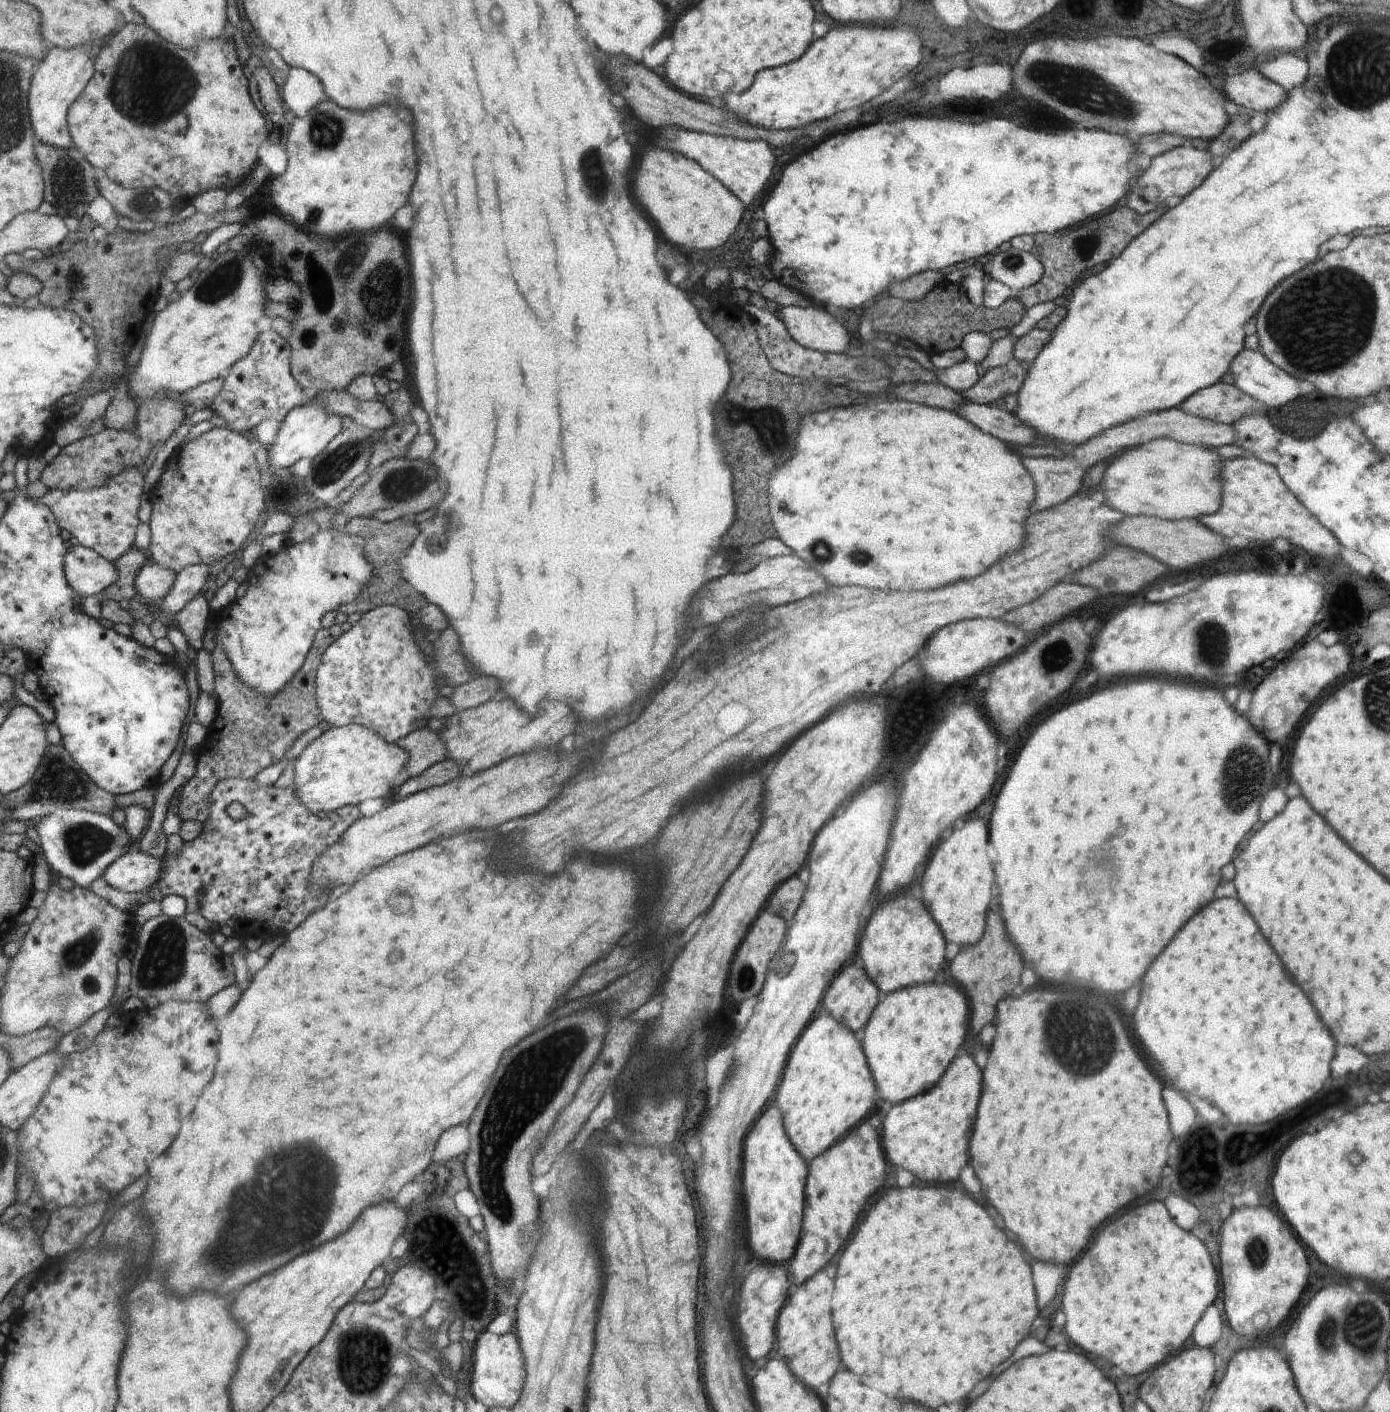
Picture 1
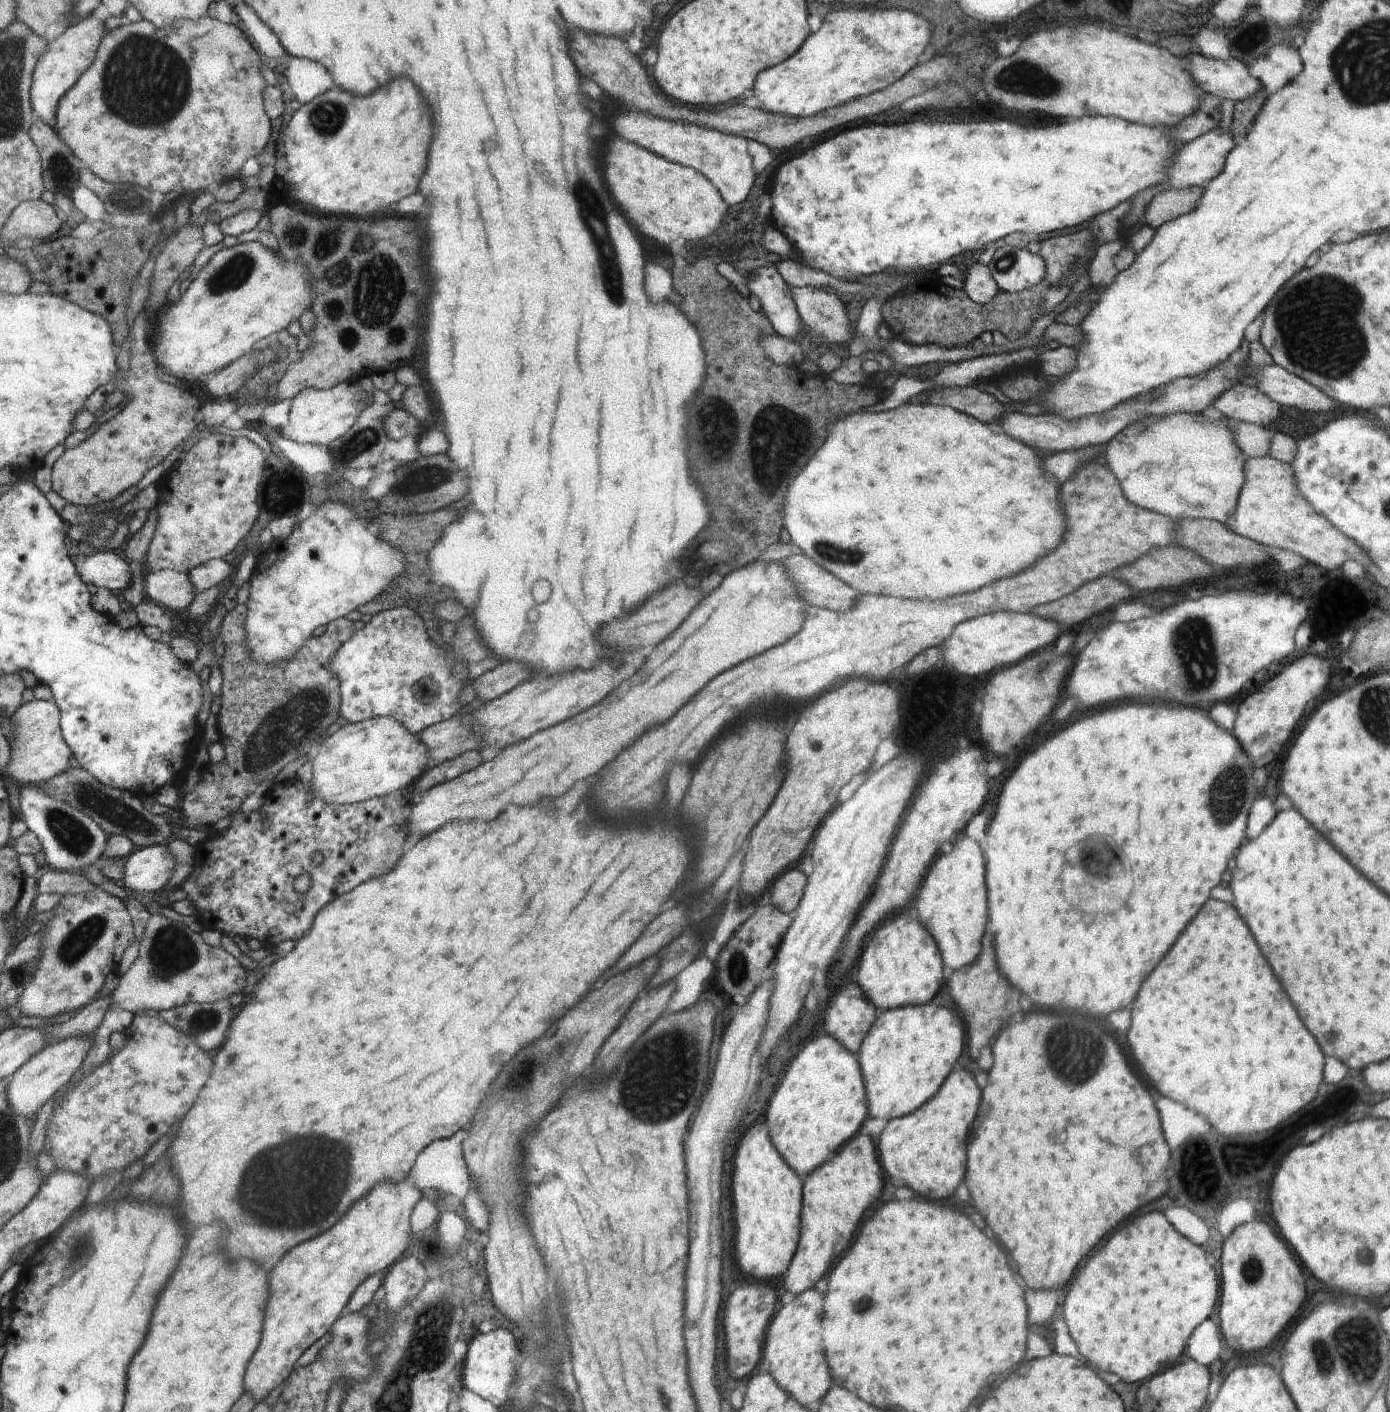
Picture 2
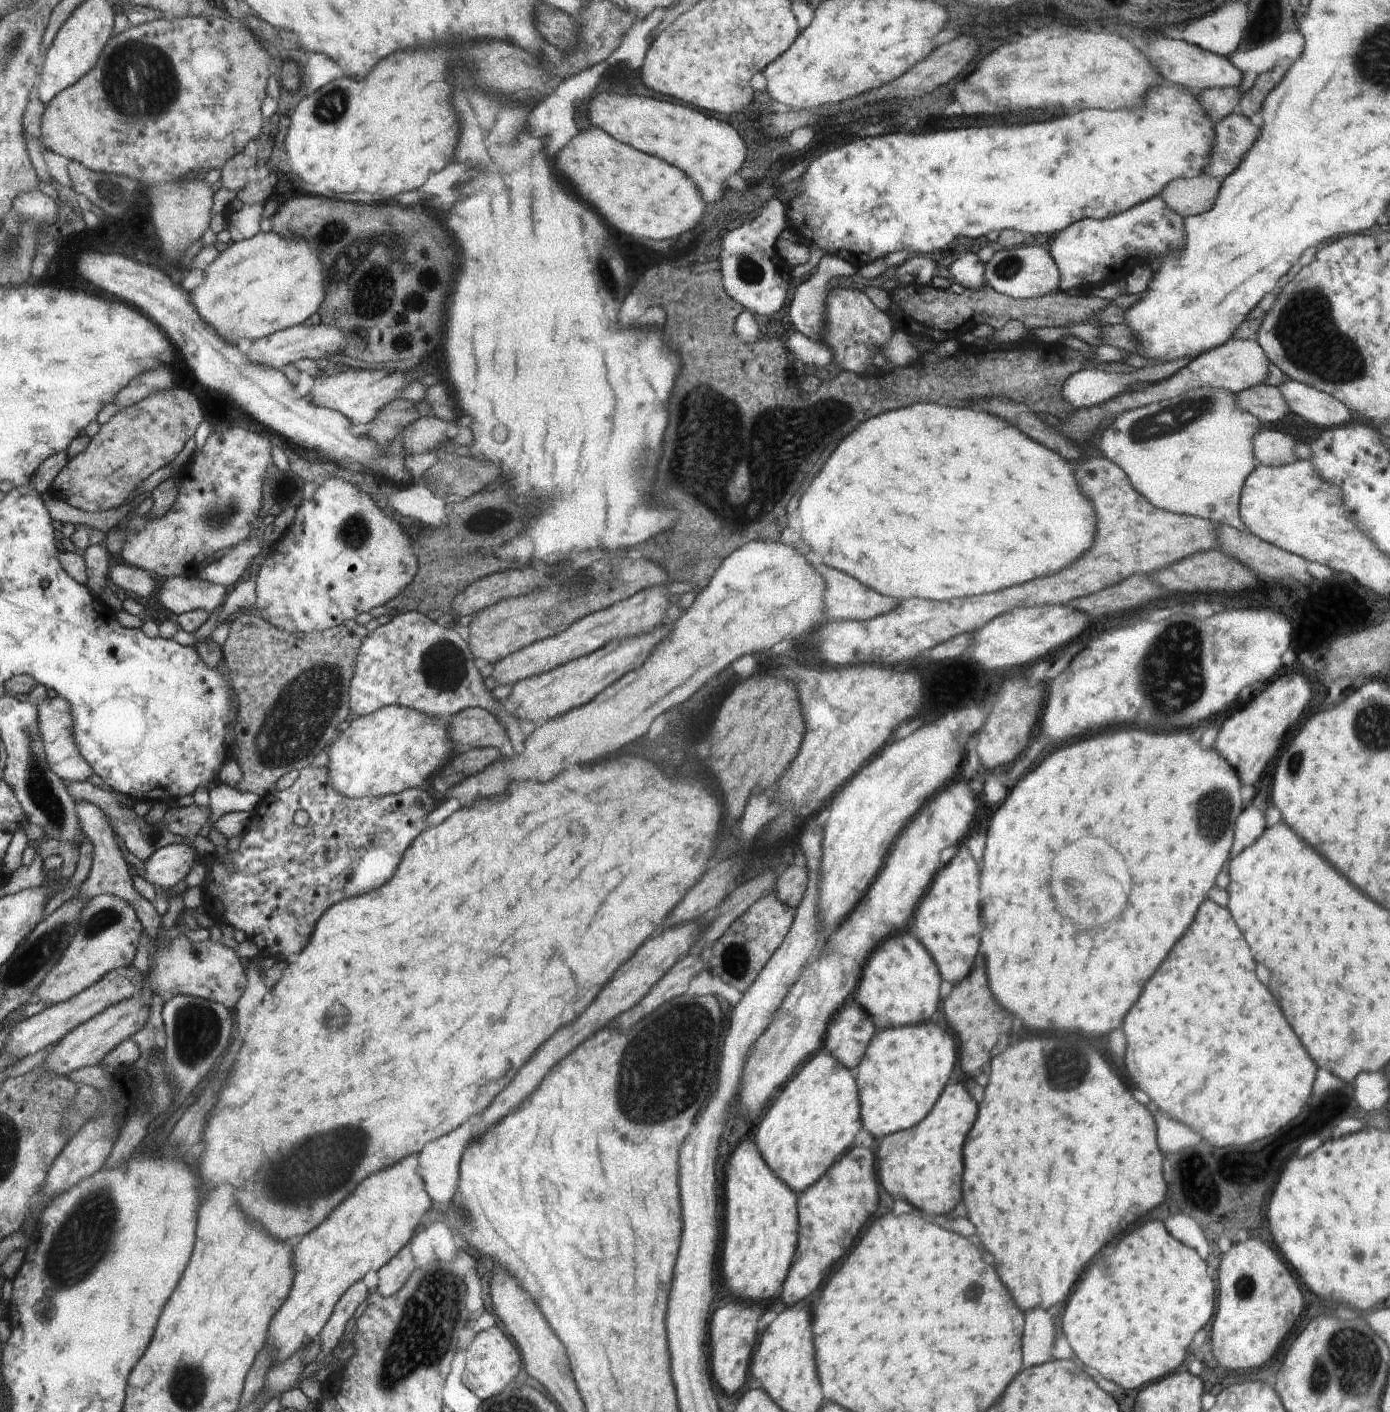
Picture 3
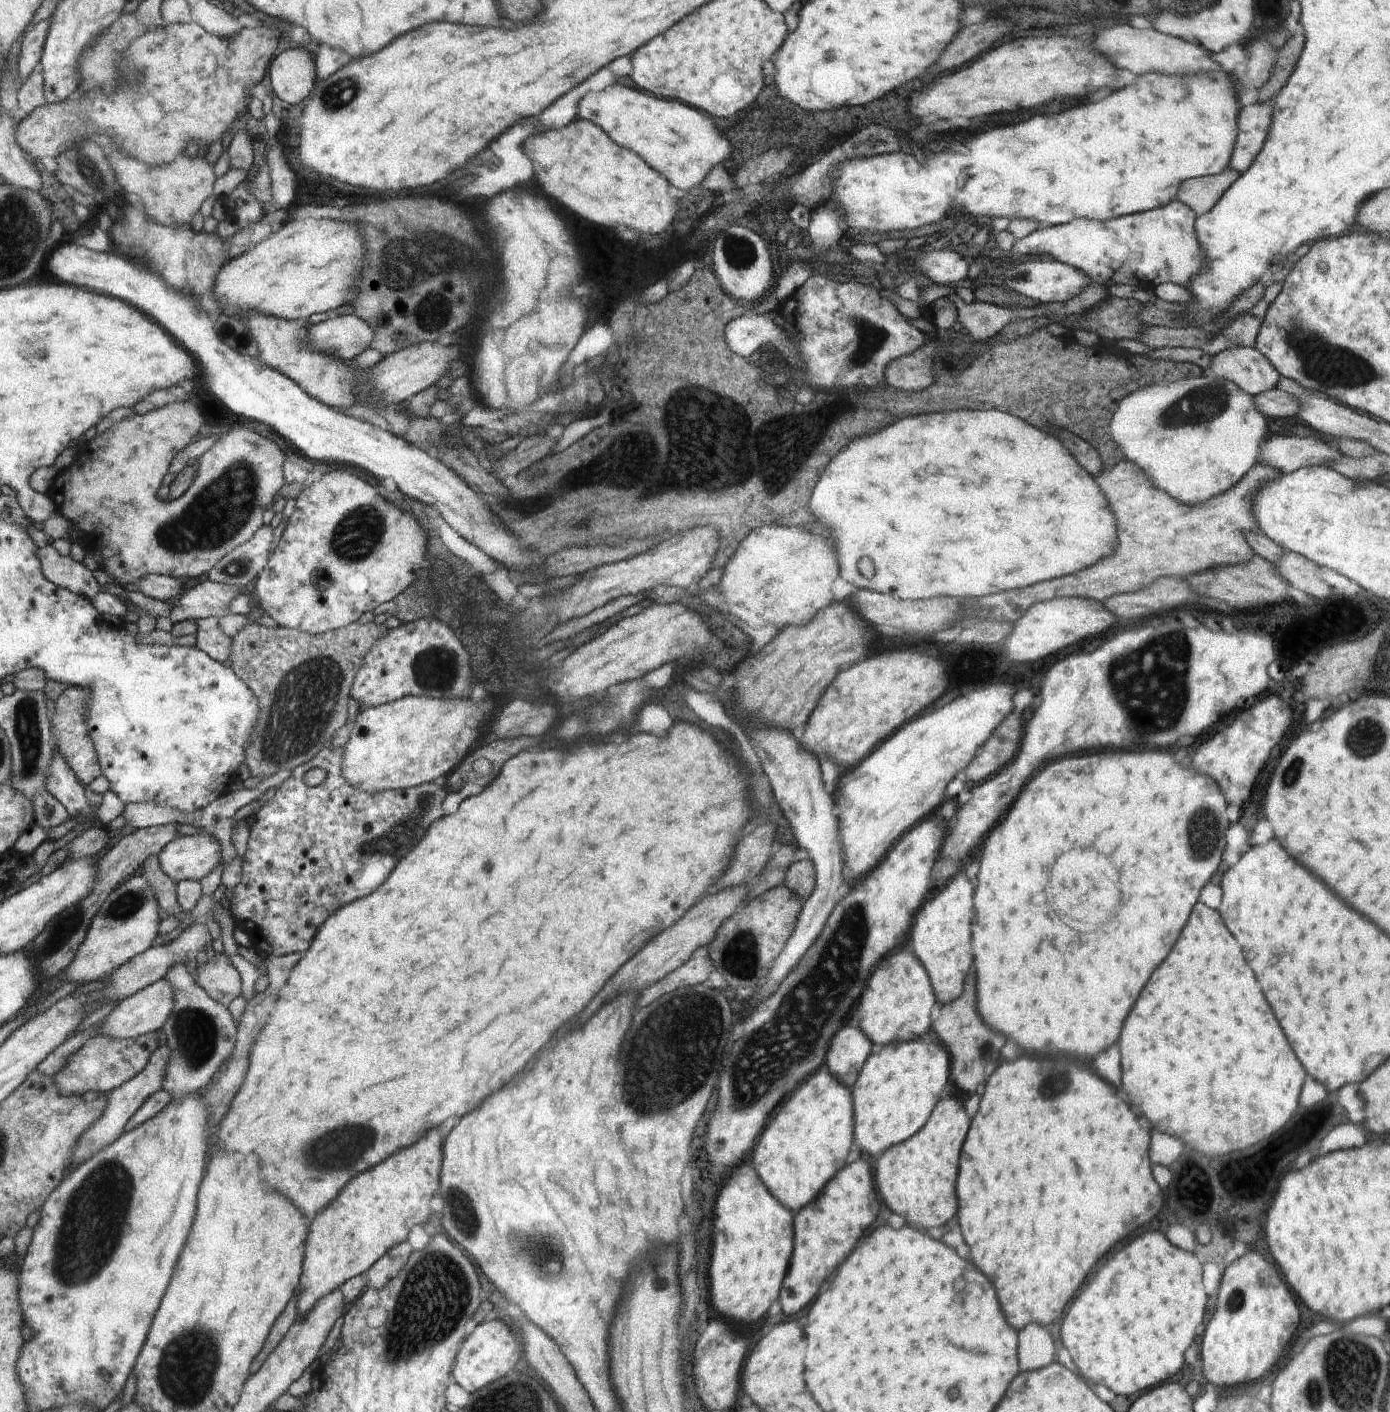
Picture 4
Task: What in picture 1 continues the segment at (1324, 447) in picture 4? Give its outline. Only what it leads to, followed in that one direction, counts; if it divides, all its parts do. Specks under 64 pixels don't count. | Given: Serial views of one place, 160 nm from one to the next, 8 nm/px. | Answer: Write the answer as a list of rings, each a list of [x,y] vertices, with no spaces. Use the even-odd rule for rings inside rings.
[[[1179,407],[1154,412],[1141,412],[1128,422],[1108,427],[1100,434],[1089,438],[1069,449],[1062,458],[1056,457],[1025,457],[1022,464],[1029,470],[1035,482],[1035,499],[1031,512],[1041,511],[1067,501],[1073,494],[1083,488],[1083,480],[1088,471],[1102,460],[1116,456],[1120,450],[1140,446],[1155,438],[1171,438],[1176,442],[1202,445],[1208,449],[1218,448],[1224,444],[1235,444],[1239,440],[1237,430],[1229,424],[1214,422],[1183,411]]]

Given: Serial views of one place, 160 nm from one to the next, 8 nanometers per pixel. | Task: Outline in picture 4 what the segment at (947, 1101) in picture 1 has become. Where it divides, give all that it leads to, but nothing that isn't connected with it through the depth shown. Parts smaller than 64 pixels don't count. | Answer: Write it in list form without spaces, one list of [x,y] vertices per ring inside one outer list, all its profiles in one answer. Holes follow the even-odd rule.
[[[946,1097],[937,1102],[930,1118],[914,1136],[903,1143],[891,1146],[880,1156],[876,1164],[876,1180],[880,1190],[881,1202],[884,1202],[894,1214],[900,1214],[908,1226],[914,1228],[936,1228],[950,1222],[956,1216],[956,1176],[958,1176],[958,1156],[962,1142],[966,1138],[970,1120],[966,1118],[964,1104],[953,1097]]]

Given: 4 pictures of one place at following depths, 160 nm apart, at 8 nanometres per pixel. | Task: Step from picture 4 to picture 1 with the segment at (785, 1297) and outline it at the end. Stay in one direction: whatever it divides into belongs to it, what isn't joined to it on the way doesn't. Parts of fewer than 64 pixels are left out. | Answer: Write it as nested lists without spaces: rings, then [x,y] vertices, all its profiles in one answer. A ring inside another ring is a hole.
[[[867,1122],[854,1127],[828,1151],[810,1161],[806,1188],[801,1237],[792,1262],[789,1277],[795,1285],[804,1285],[824,1268],[850,1236],[860,1212],[870,1196],[878,1192],[886,1176],[886,1157],[880,1148],[878,1131]]]

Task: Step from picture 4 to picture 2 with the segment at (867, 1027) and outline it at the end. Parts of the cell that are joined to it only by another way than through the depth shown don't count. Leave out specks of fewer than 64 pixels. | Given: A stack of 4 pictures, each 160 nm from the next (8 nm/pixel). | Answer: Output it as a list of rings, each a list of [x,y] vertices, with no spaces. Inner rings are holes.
[[[906,914],[902,916],[889,916],[884,918],[870,933],[864,943],[864,948],[859,956],[860,964],[855,970],[858,974],[853,980],[864,990],[864,994],[878,1010],[890,1010],[890,1008],[900,1008],[900,1006],[914,1006],[914,1004],[929,1004],[937,1000],[940,989],[944,983],[942,954],[940,948],[934,940],[934,936],[924,928],[924,924],[918,920],[914,914],[908,918]]]

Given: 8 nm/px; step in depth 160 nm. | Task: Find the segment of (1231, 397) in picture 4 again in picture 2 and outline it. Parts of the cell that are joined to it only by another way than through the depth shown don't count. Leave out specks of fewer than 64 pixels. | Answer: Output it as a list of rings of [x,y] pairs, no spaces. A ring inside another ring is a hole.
[[[1176,412],[1176,414],[1160,414],[1160,416],[1146,416],[1142,420],[1136,420],[1134,424],[1130,424],[1128,428],[1124,428],[1120,434],[1114,436],[1108,446],[1106,446],[1106,462],[1107,467],[1110,472],[1112,472],[1114,478],[1118,480],[1120,488],[1122,488],[1122,494],[1124,498],[1134,504],[1134,506],[1140,506],[1144,510],[1150,510],[1150,512],[1160,514],[1160,516],[1166,516],[1169,519],[1207,519],[1220,522],[1226,525],[1226,522],[1230,518],[1234,517],[1234,512],[1237,508],[1237,501],[1240,492],[1242,491],[1242,486],[1244,486],[1244,462],[1246,462],[1246,457],[1242,454],[1240,448],[1236,446],[1234,442],[1234,434],[1232,434],[1232,428],[1228,426],[1228,422],[1234,422],[1234,420],[1228,420],[1223,416],[1219,416],[1215,413],[1209,412],[1205,414],[1190,414],[1190,412]]]

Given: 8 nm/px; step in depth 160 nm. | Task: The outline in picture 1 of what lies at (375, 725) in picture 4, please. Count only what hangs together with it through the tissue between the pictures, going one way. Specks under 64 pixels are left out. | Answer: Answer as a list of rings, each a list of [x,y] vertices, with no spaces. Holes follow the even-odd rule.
[[[348,725],[326,729],[299,754],[294,766],[294,786],[311,813],[332,812],[357,805],[368,798],[383,798],[392,790],[392,780],[408,762],[406,749],[385,741],[374,729]]]

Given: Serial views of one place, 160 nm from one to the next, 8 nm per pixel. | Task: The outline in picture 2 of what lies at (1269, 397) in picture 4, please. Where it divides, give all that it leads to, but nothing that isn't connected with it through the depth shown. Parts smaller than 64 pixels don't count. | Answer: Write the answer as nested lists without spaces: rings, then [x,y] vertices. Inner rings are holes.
[[[1234,384],[1222,392],[1210,407],[1210,412],[1228,420],[1243,421],[1265,427],[1280,416],[1281,406],[1272,402],[1256,386]]]

